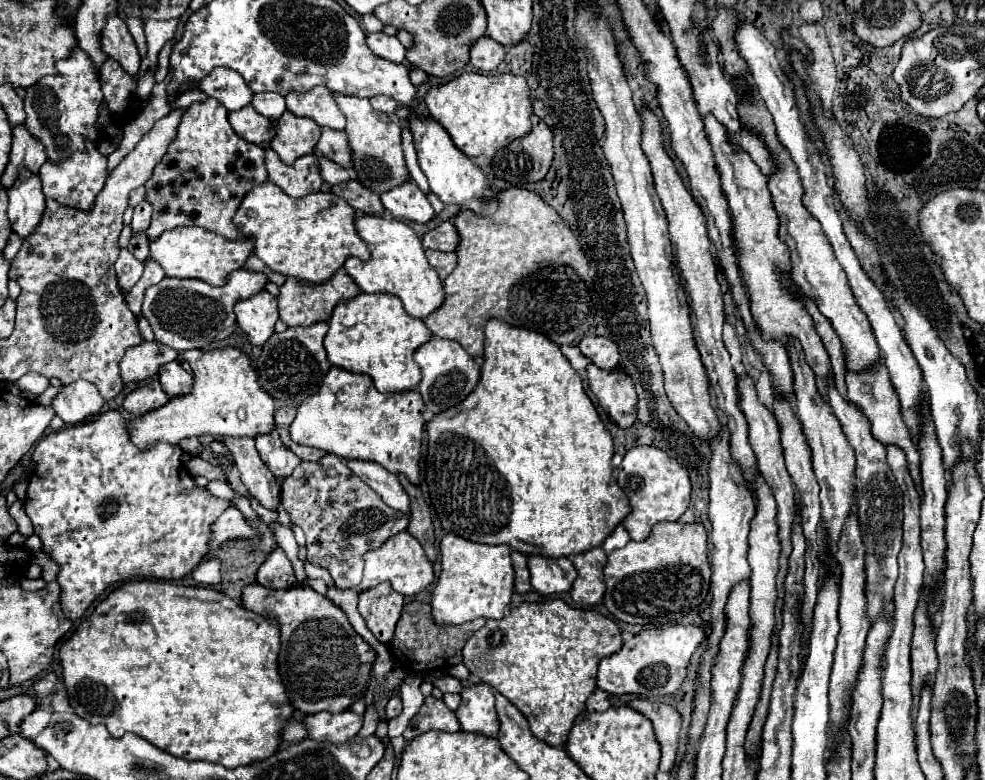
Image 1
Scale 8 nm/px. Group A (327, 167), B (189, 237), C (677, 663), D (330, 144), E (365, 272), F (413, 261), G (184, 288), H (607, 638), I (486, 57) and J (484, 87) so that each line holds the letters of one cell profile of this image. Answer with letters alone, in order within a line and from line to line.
A
B
C
D
E F
G
H
I
J

